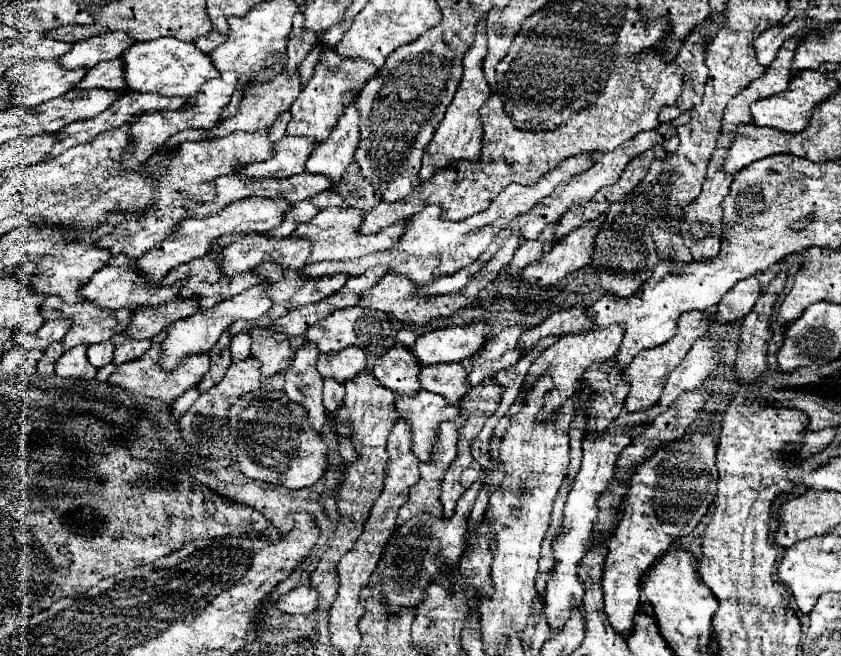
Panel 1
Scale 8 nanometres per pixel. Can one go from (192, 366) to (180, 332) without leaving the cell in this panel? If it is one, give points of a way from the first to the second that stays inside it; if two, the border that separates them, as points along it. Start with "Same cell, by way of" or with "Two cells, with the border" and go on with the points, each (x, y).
Two cells, with the border (165, 370), (172, 371), (174, 366), (180, 365), (180, 362), (183, 362), (187, 357), (197, 353), (208, 352)

